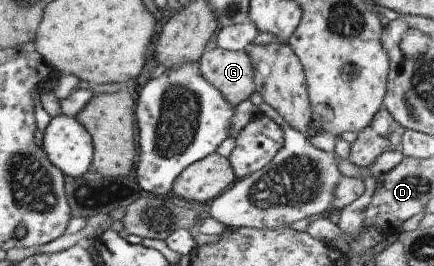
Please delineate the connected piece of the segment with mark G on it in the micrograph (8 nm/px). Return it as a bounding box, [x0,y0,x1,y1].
[199,47,258,107]

